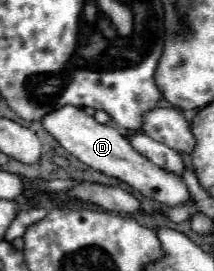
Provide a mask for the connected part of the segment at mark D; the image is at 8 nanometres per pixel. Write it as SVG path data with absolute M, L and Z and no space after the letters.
M66 105L58 111L52 111L42 119L42 125L66 151L70 151L82 163L86 163L88 167L92 167L104 175L124 181L126 185L130 185L144 197L154 199L154 201L168 205L168 207L192 203L192 195L180 175L170 173L170 171L154 165L146 157L142 157L138 151L134 151L134 147L128 143L128 139L124 135L120 135L112 125L96 123L94 117L86 115L80 107Z

